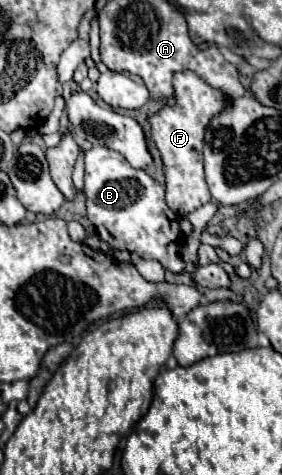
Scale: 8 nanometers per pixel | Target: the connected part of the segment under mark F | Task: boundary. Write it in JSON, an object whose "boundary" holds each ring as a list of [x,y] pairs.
{"boundary":[[[182,71],[174,75],[174,93],[176,105],[164,105],[158,113],[150,117],[152,137],[156,147],[162,153],[164,167],[166,167],[166,203],[168,207],[184,217],[190,211],[196,211],[200,205],[212,201],[208,185],[204,181],[202,165],[202,143],[204,131],[210,119],[226,107],[226,95],[218,89],[204,83],[192,71]]]}

